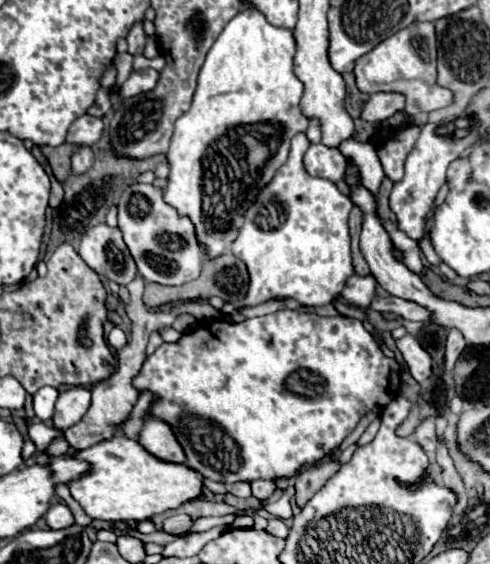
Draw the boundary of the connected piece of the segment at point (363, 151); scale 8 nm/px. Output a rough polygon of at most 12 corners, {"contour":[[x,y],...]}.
{"contour":[[346,141],[342,151],[376,195],[384,177],[372,143]]}

